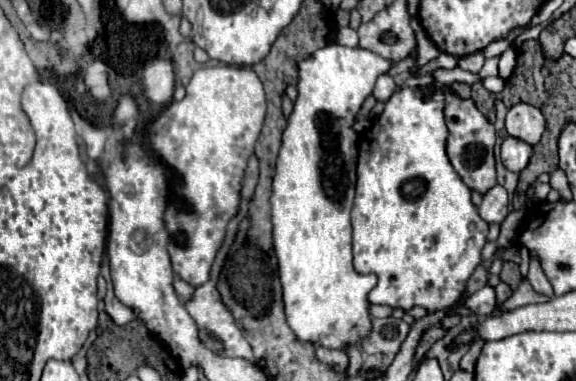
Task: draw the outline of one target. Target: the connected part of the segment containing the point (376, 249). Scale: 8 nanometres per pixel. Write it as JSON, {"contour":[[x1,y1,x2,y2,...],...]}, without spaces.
{"contour":[[455,66,451,70,435,68,433,70,433,84,431,84,433,92,425,92,421,88,403,88,403,90,393,92,393,96,385,102,385,110,377,118,377,124,371,128,371,140,361,142,359,158,357,158,357,194,355,194,355,204,353,204,353,210,351,210,351,220,353,220,353,264,355,264,357,272,361,272,361,274,375,272,377,278,379,278,377,286,369,292,369,302,371,304,389,304,393,308,403,308,403,310,409,310,411,306,423,306,429,312,435,312,435,310,441,310,441,308,451,308,457,302,457,298,465,292,465,282,469,280,473,270,481,264,481,250,487,242,487,228,489,226,479,218,479,212,471,202,471,190,463,184,463,180,457,176,457,172,453,170,453,166,447,158,445,148,447,148,449,130,447,130,445,114,443,114,445,98,447,98,445,88,451,88,455,82,463,82,463,84,471,86,471,84,475,84,475,80,477,80,477,76,473,72,467,72,459,66]]}

